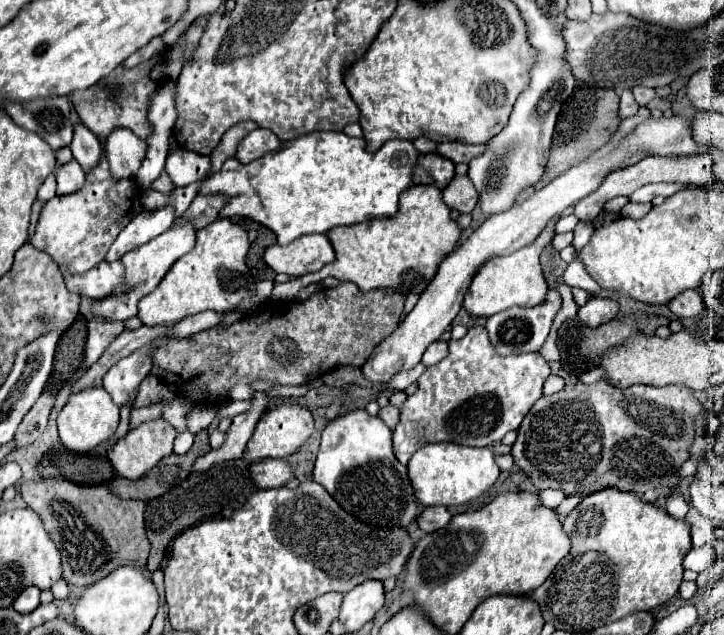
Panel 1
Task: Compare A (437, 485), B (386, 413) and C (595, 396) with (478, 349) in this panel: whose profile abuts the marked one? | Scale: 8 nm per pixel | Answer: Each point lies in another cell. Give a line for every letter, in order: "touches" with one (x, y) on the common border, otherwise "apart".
A: touches (446, 441)
B: touches (399, 419)
C: touches (528, 411)

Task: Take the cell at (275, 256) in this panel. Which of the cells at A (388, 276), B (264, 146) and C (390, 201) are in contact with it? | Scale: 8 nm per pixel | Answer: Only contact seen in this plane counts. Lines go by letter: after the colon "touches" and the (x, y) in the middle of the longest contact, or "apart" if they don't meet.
A: touches (323, 265)
B: apart
C: touches (300, 237)

